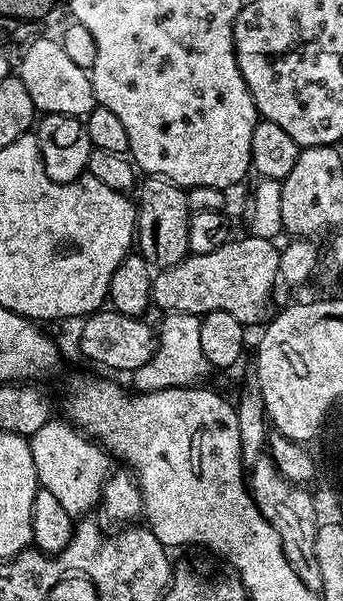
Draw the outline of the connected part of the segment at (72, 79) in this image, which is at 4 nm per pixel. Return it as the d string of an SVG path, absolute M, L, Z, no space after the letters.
M56 38L37 39L22 53L19 78L23 85L27 85L27 93L31 93L31 101L36 105L38 112L46 116L84 117L95 106L90 72L73 64Z

